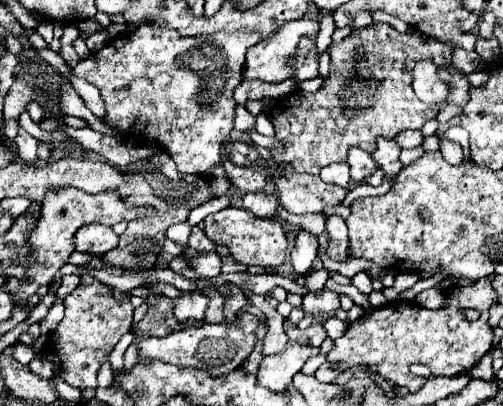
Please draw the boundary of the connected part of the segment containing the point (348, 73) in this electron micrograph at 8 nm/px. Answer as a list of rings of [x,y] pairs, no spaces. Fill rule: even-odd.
[[[373,24],[371,28],[353,30],[351,36],[341,40],[339,44],[331,44],[327,48],[331,56],[329,76],[323,86],[313,92],[291,92],[279,100],[269,110],[269,118],[275,128],[275,138],[283,142],[283,150],[271,150],[271,156],[277,164],[289,164],[299,174],[319,174],[323,166],[331,162],[345,162],[349,148],[357,146],[367,152],[377,148],[377,138],[395,138],[405,130],[423,128],[425,122],[435,119],[440,111],[438,106],[429,106],[419,102],[411,88],[411,70],[415,62],[429,58],[437,66],[449,68],[453,76],[449,82],[451,88],[450,103],[459,107],[465,106],[469,96],[467,76],[453,66],[453,44],[429,38],[421,32],[397,32],[389,24]],[[353,38],[363,38],[365,48],[365,68],[371,70],[369,90],[373,104],[361,110],[345,108],[345,86],[353,86],[353,60],[345,60],[345,46],[353,46]]]

